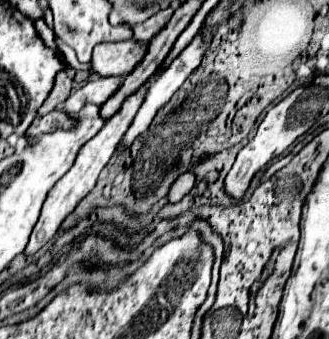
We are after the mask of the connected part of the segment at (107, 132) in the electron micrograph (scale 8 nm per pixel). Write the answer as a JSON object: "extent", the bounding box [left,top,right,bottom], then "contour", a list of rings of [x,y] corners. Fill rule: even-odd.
{"extent":[22,76,156,256],"contour":[[[152,76],[152,78],[150,78],[150,80],[148,80],[138,92],[134,92],[132,96],[128,96],[126,102],[122,104],[120,112],[118,112],[114,118],[110,118],[110,120],[102,126],[102,130],[98,132],[98,136],[94,136],[92,140],[88,140],[88,142],[82,146],[82,150],[80,150],[80,154],[78,154],[74,166],[72,166],[72,168],[70,168],[70,170],[58,180],[58,184],[50,190],[46,202],[44,202],[44,208],[42,208],[40,220],[36,222],[34,232],[32,232],[32,236],[30,236],[30,242],[28,242],[26,250],[22,252],[24,256],[32,256],[32,254],[36,254],[36,252],[38,252],[38,250],[40,250],[50,238],[54,238],[54,234],[58,232],[58,228],[60,228],[60,224],[64,222],[64,218],[66,218],[70,212],[74,212],[74,208],[78,206],[78,202],[80,202],[80,200],[82,200],[82,198],[94,188],[94,184],[96,184],[96,180],[98,180],[98,174],[102,172],[102,168],[108,164],[108,160],[110,160],[112,154],[116,152],[120,138],[122,138],[124,132],[128,130],[128,126],[130,126],[134,114],[138,112],[142,100],[144,100],[144,96],[146,96],[146,90],[148,90],[148,86],[150,86],[150,82],[152,82],[154,78],[156,78],[156,76]]]}

